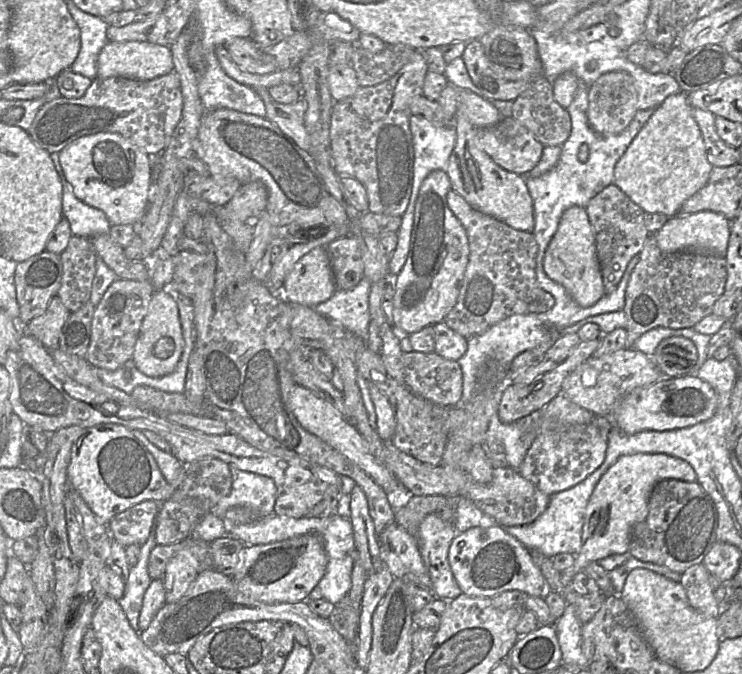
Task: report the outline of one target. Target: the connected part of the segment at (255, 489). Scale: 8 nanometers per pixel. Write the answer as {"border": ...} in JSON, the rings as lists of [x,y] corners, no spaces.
{"border":[[[230,466],[230,472],[231,491],[212,509],[212,514],[223,518],[226,511],[232,507],[249,508],[257,514],[258,518],[274,513],[277,488],[270,477],[234,466]]]}

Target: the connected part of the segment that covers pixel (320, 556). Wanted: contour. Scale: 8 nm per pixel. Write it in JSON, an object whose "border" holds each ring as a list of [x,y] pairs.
{"border":[[[308,533],[269,544],[245,545],[232,580],[241,594],[256,601],[294,603],[306,601],[325,574],[326,567],[327,554],[321,536]]]}

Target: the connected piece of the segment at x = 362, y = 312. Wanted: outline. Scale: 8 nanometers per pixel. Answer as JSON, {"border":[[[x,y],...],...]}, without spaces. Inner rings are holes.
{"border":[[[363,277],[359,284],[350,290],[336,290],[332,297],[318,304],[314,309],[330,321],[340,324],[344,329],[366,341],[370,324],[369,295],[371,282]]]}

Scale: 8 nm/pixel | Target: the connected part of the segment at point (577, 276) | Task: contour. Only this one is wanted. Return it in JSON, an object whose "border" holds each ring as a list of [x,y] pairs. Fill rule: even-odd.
{"border":[[[572,206],[565,210],[545,251],[543,267],[546,275],[562,285],[581,307],[590,307],[605,295],[594,230],[584,208]]]}

